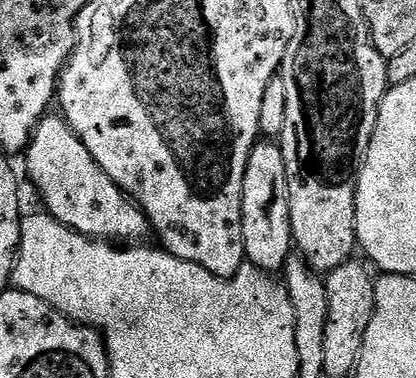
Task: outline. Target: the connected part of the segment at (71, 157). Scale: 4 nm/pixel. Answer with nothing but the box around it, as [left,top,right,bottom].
[25,114,149,242]

